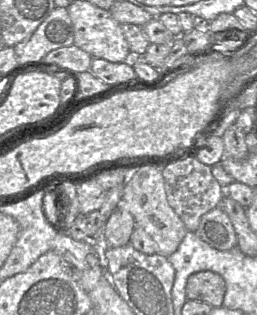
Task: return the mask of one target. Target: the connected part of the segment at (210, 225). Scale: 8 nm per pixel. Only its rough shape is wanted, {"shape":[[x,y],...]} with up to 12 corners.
{"shape":[[220,206],[201,217],[196,234],[219,251],[237,247]]}

